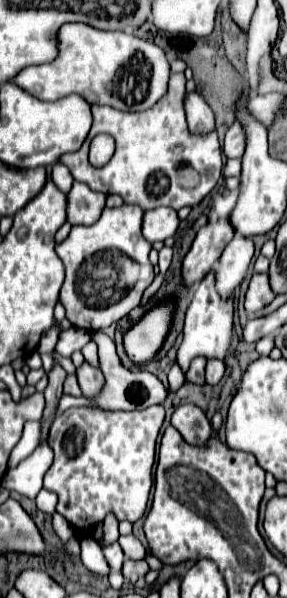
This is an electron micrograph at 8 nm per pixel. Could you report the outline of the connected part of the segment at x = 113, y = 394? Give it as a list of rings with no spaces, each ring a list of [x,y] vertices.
[[[94,332],[92,334],[94,342],[98,344],[98,360],[100,360],[100,370],[104,374],[104,386],[102,390],[90,398],[94,404],[98,404],[98,408],[106,408],[106,410],[142,410],[148,408],[152,404],[162,404],[164,398],[168,396],[166,386],[148,370],[138,370],[136,374],[132,374],[128,368],[122,366],[118,354],[114,352],[114,340],[108,338],[102,332]]]

